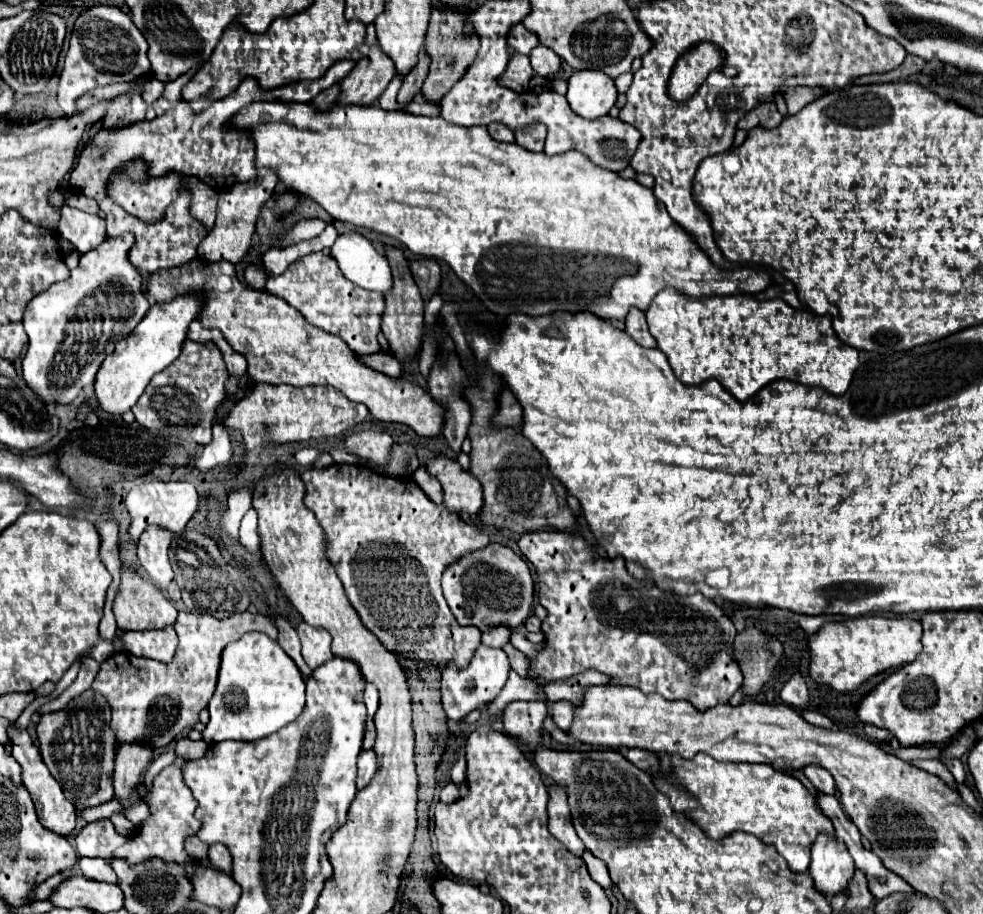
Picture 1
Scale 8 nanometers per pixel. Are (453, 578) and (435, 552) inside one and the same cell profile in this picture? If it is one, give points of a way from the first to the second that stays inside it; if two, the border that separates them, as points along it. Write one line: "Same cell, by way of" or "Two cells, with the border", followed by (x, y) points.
Two cells, with the border (448, 605), (441, 587), (443, 573), (448, 569), (448, 566), (452, 566), (452, 564), (455, 564), (460, 558), (469, 553)

